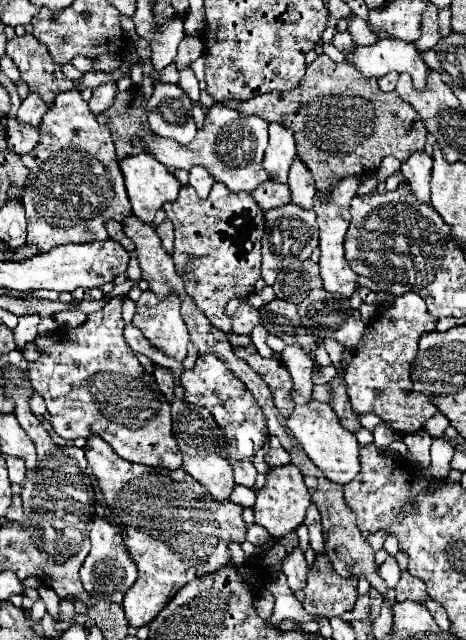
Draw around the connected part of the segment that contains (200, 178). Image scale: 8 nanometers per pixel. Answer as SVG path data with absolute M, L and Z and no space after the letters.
M192 167L188 185L194 187L194 191L196 191L196 195L200 199L206 199L210 189L212 189L212 185L214 185L214 179L212 179L212 175L204 167Z

